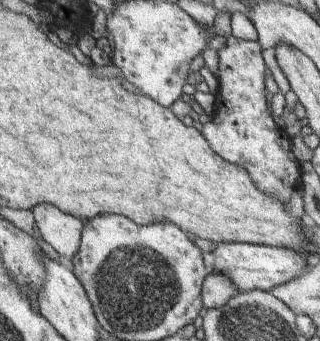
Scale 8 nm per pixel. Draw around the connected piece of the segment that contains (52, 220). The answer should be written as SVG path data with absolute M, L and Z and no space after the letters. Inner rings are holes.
M48 203L32 208L32 214L43 241L51 245L65 262L73 263L79 255L84 221Z

